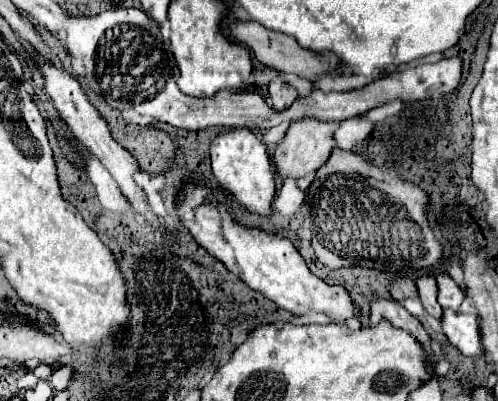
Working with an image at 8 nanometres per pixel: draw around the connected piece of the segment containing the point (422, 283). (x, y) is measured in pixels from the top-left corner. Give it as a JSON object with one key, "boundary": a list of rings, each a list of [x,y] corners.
{"boundary":[[[431,274],[419,276],[419,278],[415,280],[415,284],[417,284],[417,292],[419,292],[419,298],[421,298],[421,304],[425,306],[425,310],[427,310],[433,318],[439,320],[443,308],[441,308],[439,302],[437,302],[437,284],[435,284],[435,276],[431,276]]]}

